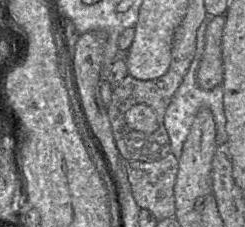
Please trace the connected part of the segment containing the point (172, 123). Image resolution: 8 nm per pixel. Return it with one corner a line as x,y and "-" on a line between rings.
208,17
199,26
196,34
196,49
194,58
190,64
190,67
185,74
182,83
176,90
164,116
164,126
167,130
170,141
170,152
179,160
183,144
189,134
191,125
195,119
196,114
201,108
208,108
213,115
216,130
216,143
222,144
227,141
226,133
226,117
223,108
223,88
222,85
216,86
211,90
201,89
196,81
196,73
203,55
205,46
205,32
208,22

